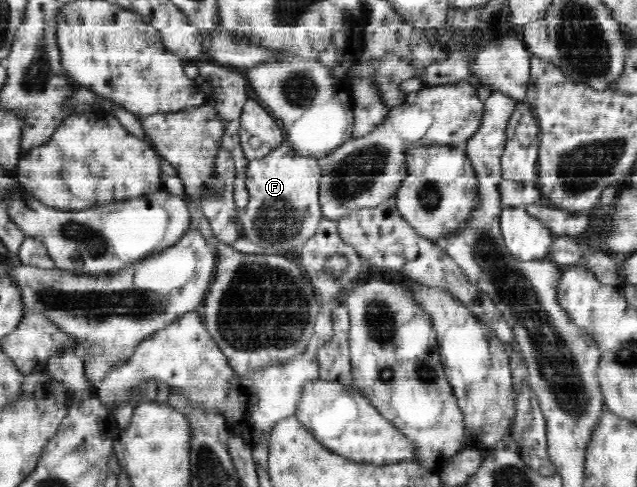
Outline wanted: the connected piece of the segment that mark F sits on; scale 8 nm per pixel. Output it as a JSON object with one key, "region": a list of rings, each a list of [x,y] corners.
{"region":[[[286,140],[266,157],[249,161],[246,171],[248,204],[237,211],[237,216],[240,218],[241,235],[245,235],[254,245],[260,247],[262,253],[294,253],[314,235],[323,218],[319,201],[320,180],[319,158],[298,154]]]}

